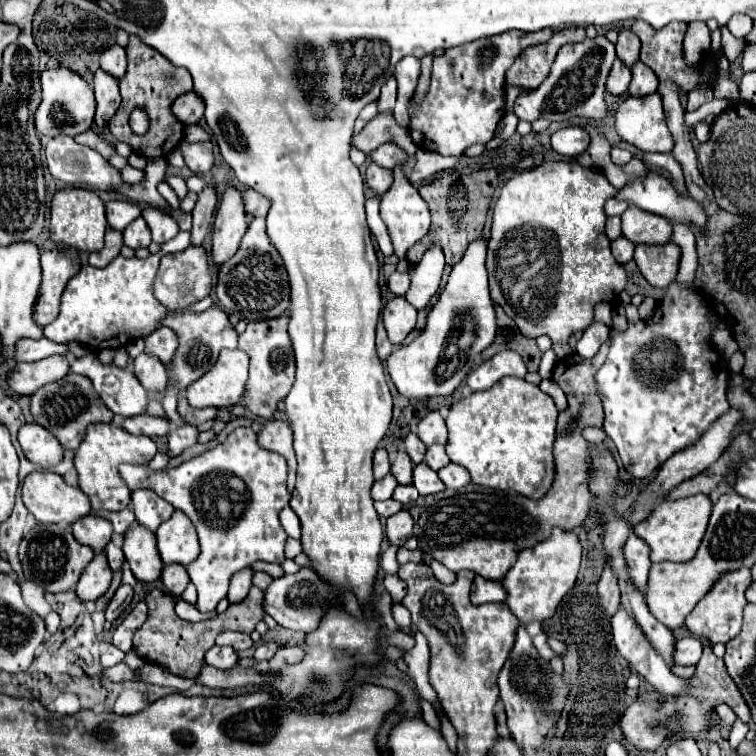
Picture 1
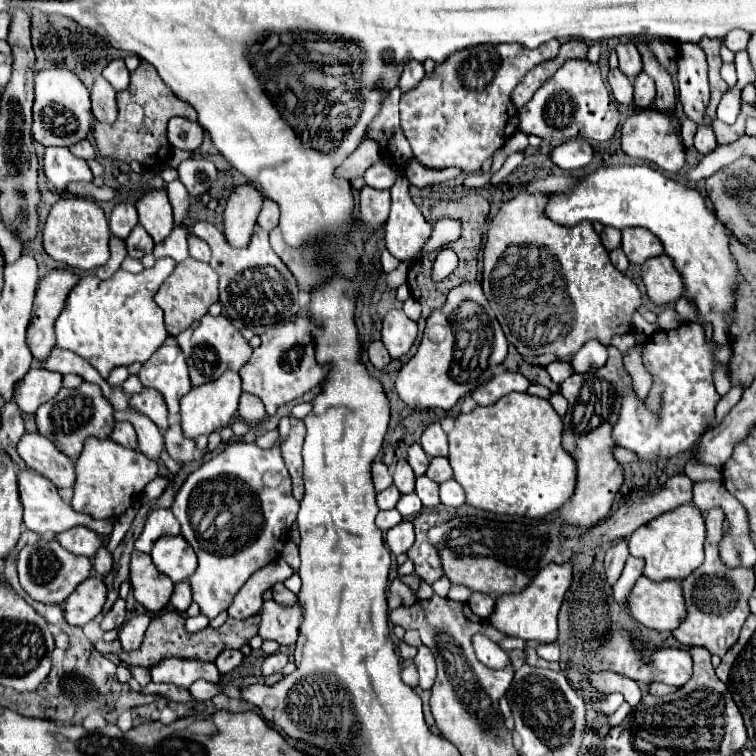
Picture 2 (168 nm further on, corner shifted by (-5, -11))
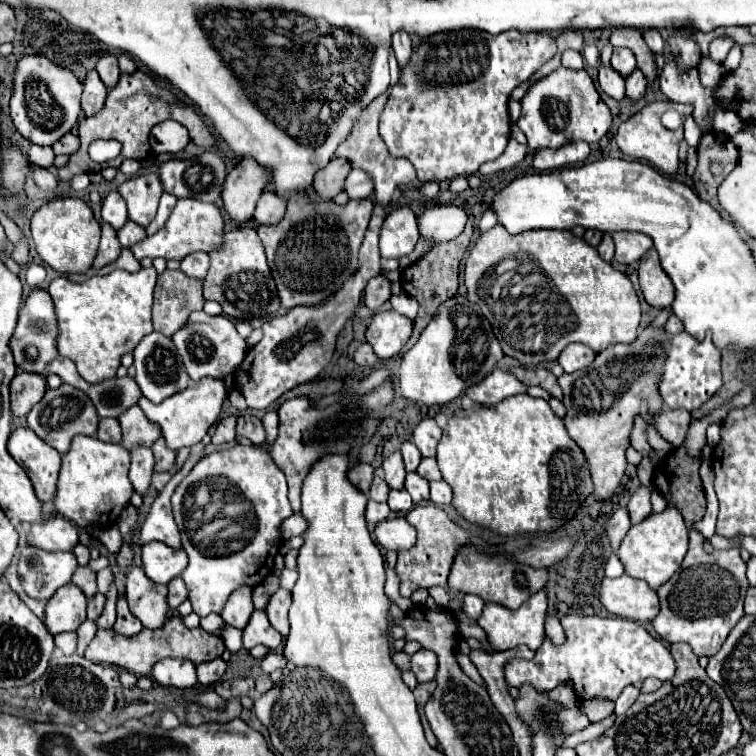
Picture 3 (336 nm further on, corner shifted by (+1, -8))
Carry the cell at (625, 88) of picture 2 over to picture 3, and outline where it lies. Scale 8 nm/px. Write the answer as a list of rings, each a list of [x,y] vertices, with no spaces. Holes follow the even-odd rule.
[[[611,66],[599,68],[599,86],[607,96],[611,96],[615,100],[625,98],[625,78]]]

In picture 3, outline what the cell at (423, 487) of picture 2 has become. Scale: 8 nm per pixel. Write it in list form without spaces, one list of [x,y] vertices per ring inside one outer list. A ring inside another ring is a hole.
[[[417,472],[407,474],[405,490],[411,494],[415,504],[425,504],[429,500],[429,482],[425,478],[421,478]]]

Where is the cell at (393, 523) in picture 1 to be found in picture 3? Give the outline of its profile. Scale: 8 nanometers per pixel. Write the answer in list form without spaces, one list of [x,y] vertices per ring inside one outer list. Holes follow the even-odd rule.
[[[403,516],[389,518],[389,520],[381,522],[381,524],[377,524],[375,536],[377,536],[377,542],[385,550],[395,550],[395,552],[409,550],[417,540],[415,538],[417,536],[415,528]]]

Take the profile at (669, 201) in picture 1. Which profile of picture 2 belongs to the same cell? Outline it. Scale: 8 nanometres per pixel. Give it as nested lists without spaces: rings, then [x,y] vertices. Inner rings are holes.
[[[647,165],[599,167],[579,179],[573,189],[551,193],[545,205],[545,215],[563,227],[573,227],[581,221],[599,221],[601,225],[619,231],[625,227],[649,229],[659,237],[665,253],[673,259],[685,285],[685,297],[697,305],[699,323],[703,327],[711,325],[711,341],[715,345],[725,345],[729,341],[735,291],[741,275],[735,257],[729,251],[727,229],[715,213],[707,209],[697,189],[673,181]]]

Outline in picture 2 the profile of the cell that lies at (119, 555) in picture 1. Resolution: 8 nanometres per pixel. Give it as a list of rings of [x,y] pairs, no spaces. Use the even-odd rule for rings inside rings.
[[[99,547],[99,551],[95,553],[93,557],[93,567],[99,575],[107,575],[111,571],[111,565],[113,565],[113,559],[111,559],[111,553],[105,549],[105,547]]]

